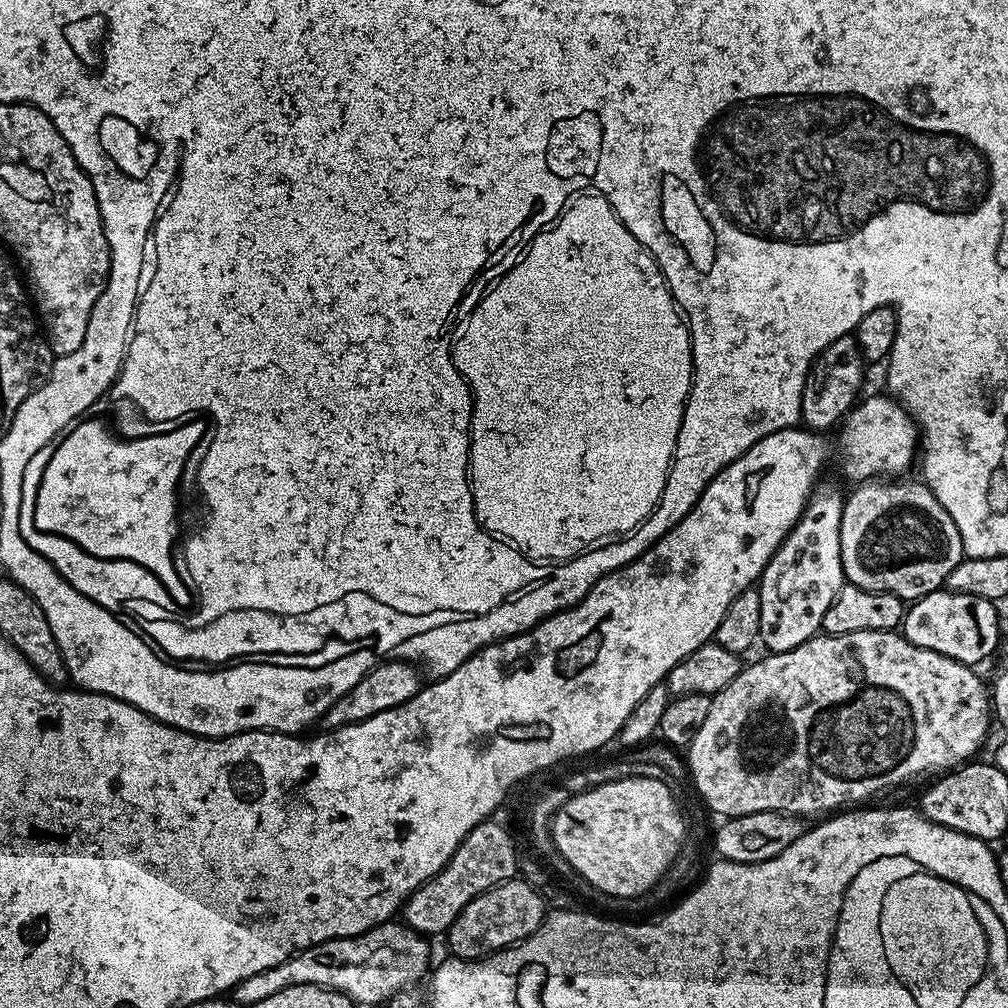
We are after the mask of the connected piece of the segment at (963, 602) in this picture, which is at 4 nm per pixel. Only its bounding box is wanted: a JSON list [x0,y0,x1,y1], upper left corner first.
[902,590,1000,666]

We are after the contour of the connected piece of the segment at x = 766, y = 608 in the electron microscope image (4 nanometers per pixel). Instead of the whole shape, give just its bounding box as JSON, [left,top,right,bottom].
[758,491,846,653]

